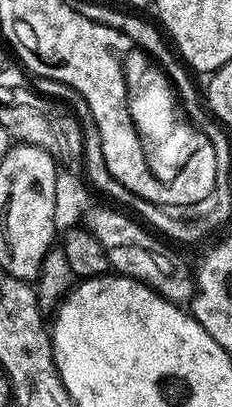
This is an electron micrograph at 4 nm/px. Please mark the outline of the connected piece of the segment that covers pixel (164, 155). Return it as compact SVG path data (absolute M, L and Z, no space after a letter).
M137 49L127 51L122 60L122 72L126 77L130 116L148 165L153 165L162 179L170 179L178 171L177 166L194 159L197 151L199 154L203 150L204 136L187 115L178 88L146 52Z

